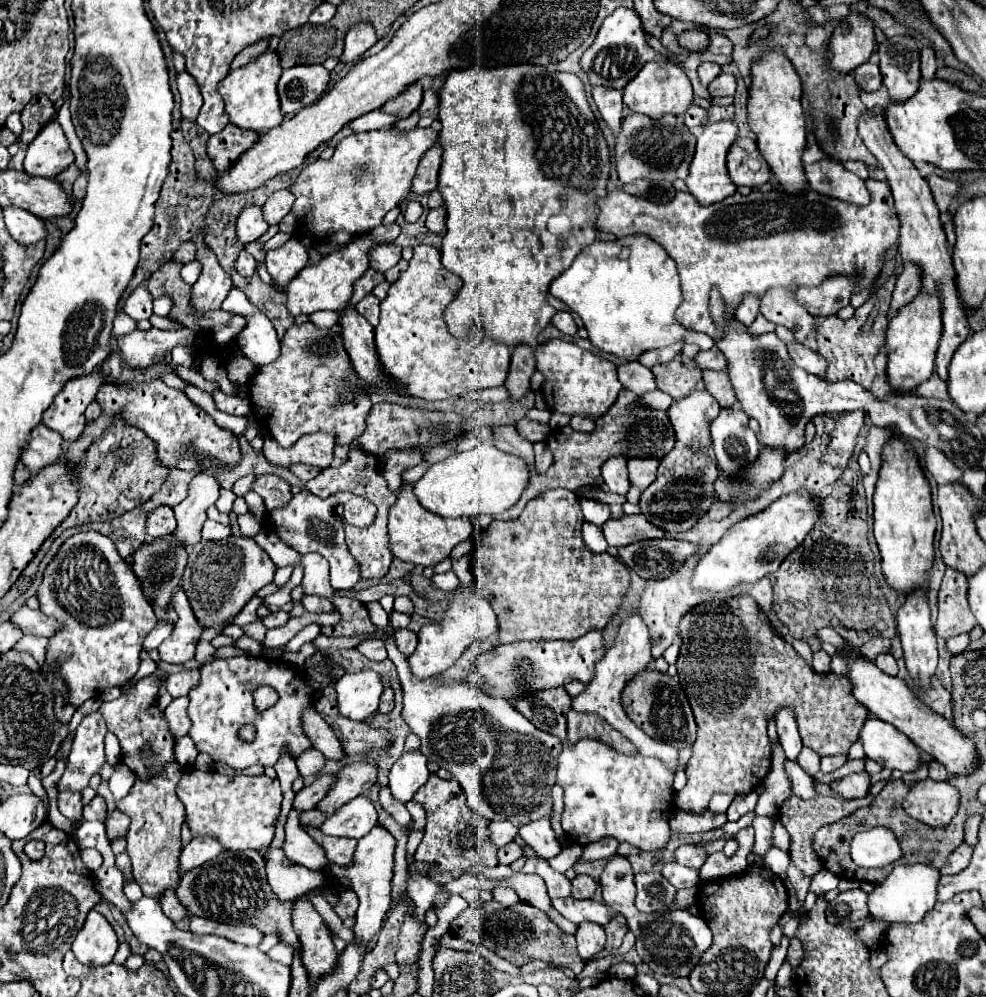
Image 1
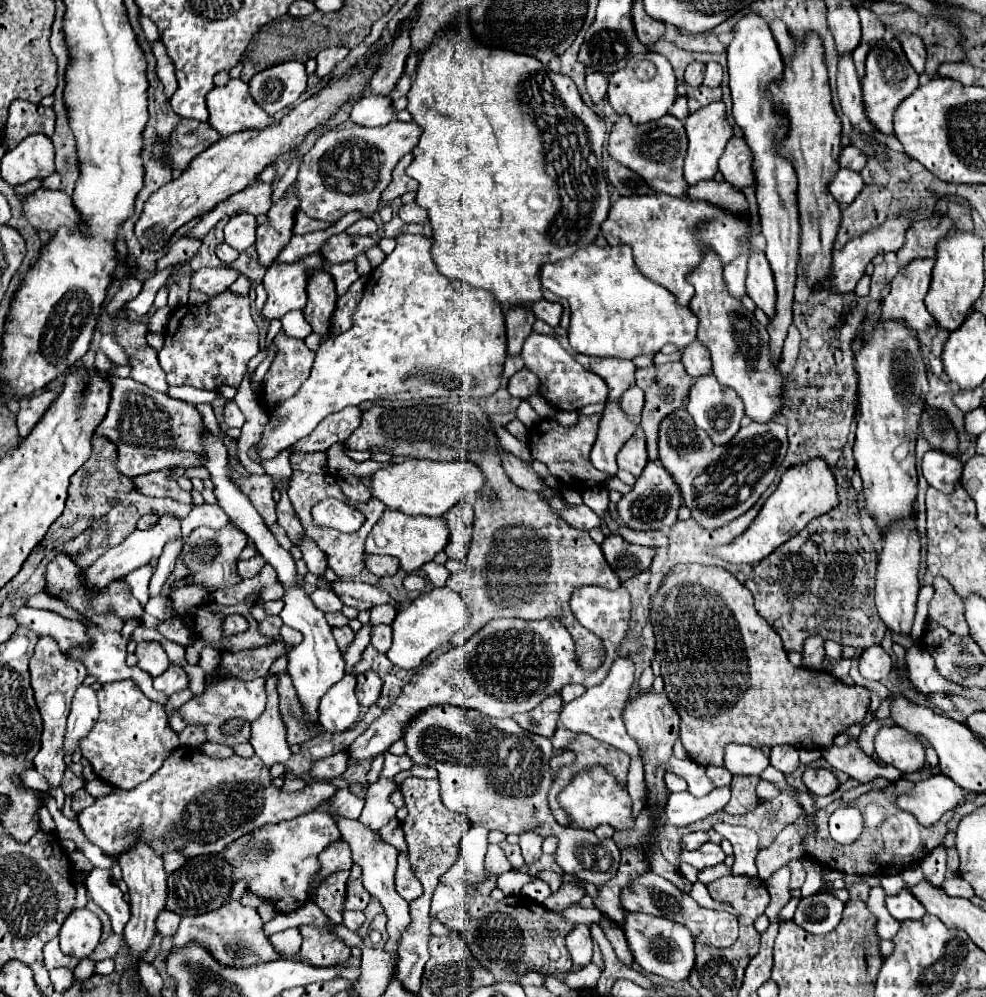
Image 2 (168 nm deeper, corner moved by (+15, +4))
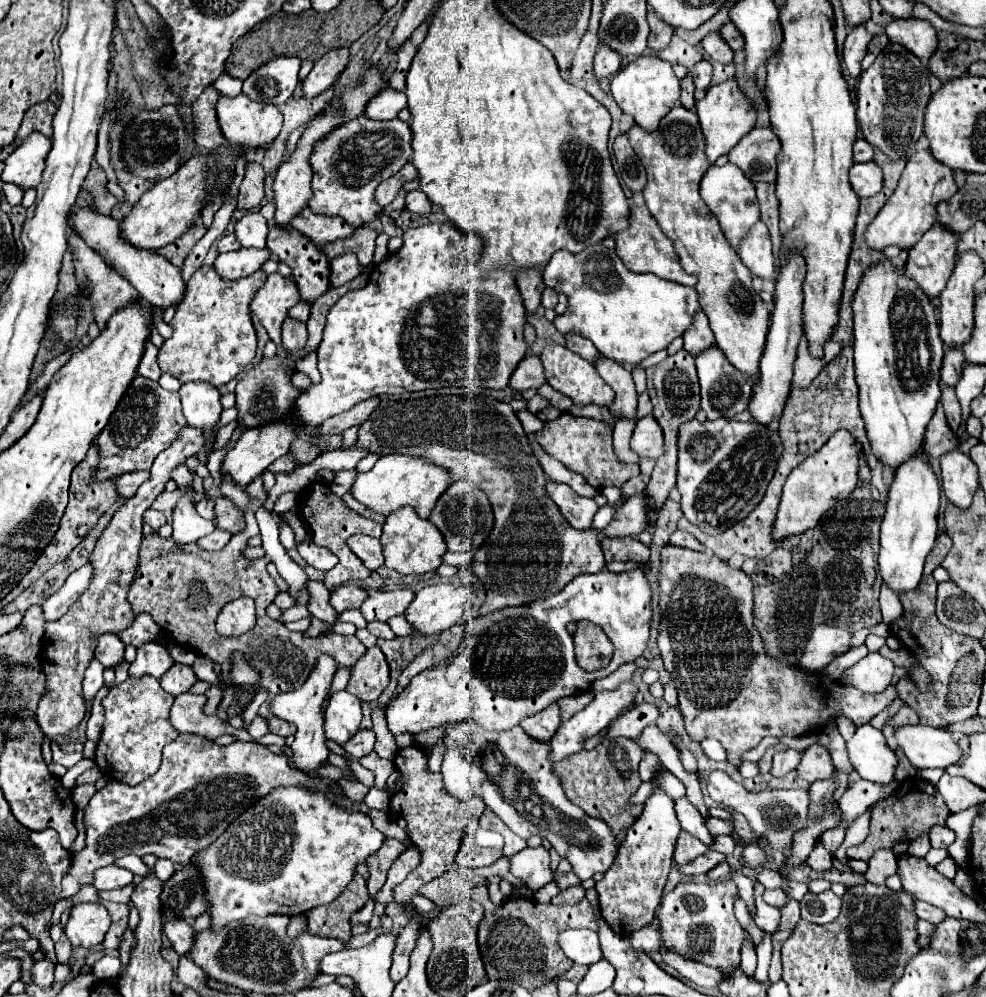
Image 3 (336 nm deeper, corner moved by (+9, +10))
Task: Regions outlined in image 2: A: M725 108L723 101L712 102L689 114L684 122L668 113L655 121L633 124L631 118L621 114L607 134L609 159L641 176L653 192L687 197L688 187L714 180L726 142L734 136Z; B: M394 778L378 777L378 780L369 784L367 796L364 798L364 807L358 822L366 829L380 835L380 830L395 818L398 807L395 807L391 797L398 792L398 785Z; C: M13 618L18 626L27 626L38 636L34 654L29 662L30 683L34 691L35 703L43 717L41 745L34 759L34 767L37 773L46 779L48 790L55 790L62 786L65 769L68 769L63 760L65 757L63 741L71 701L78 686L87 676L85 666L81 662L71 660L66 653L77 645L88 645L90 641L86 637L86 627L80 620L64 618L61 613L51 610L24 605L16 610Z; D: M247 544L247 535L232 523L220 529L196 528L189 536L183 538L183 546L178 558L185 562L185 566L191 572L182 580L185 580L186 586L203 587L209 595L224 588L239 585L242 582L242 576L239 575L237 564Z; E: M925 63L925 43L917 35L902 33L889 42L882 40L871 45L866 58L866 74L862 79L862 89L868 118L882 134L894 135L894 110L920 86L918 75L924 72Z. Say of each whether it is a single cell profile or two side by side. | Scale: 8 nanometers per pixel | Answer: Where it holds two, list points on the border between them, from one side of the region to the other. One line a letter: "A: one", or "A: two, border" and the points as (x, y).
A: two, border (683, 122), (687, 146), (683, 158), (681, 176), (688, 186)
B: one
C: two, border (38, 637), (49, 635), (65, 653)
D: one
E: two, border (896, 37), (908, 64), (917, 75)

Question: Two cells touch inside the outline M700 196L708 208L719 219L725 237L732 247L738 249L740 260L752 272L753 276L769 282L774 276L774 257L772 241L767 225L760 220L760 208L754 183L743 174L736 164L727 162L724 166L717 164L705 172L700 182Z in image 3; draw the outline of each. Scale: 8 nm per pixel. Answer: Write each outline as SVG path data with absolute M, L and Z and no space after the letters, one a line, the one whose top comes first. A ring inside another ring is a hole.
M727 162L724 166L717 164L705 172L700 182L700 196L707 204L708 208L719 219L720 226L723 228L725 237L729 239L732 247L738 249L739 243L752 224L760 219L760 208L754 188L754 183L743 174L743 171L736 164Z
M759 219L752 224L747 235L738 246L740 260L752 272L753 276L769 282L774 276L774 257L772 241L767 225Z

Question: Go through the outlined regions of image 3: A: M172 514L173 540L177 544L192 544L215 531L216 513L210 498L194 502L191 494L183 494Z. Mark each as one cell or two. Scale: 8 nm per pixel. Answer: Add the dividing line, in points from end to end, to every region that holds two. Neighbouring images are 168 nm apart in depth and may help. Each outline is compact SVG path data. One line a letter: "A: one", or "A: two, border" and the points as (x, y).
A: two, border (196, 502), (195, 510), (203, 517), (213, 521)

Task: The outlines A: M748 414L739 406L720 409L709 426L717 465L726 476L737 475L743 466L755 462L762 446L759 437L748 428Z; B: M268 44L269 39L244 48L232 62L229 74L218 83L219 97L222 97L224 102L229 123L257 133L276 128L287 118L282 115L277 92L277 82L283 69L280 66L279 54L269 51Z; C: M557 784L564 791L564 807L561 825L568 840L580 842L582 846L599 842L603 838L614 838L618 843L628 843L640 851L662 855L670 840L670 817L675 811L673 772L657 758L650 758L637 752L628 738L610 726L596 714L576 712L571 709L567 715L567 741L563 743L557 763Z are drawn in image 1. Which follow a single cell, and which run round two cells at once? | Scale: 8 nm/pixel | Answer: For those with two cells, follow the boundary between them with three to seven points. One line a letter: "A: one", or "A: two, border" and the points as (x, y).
A: one
B: two, border (267, 50), (255, 60), (231, 69)
C: two, border (566, 741), (572, 746), (581, 738), (594, 738), (621, 753), (636, 753)

